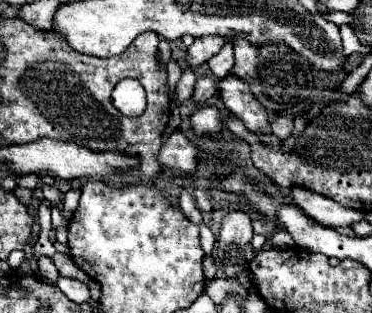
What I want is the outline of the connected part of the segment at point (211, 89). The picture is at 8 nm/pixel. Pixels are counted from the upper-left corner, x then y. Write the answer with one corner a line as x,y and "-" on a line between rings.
199,77
195,83
195,93
193,93
193,103
203,105
217,93
217,81
211,77

